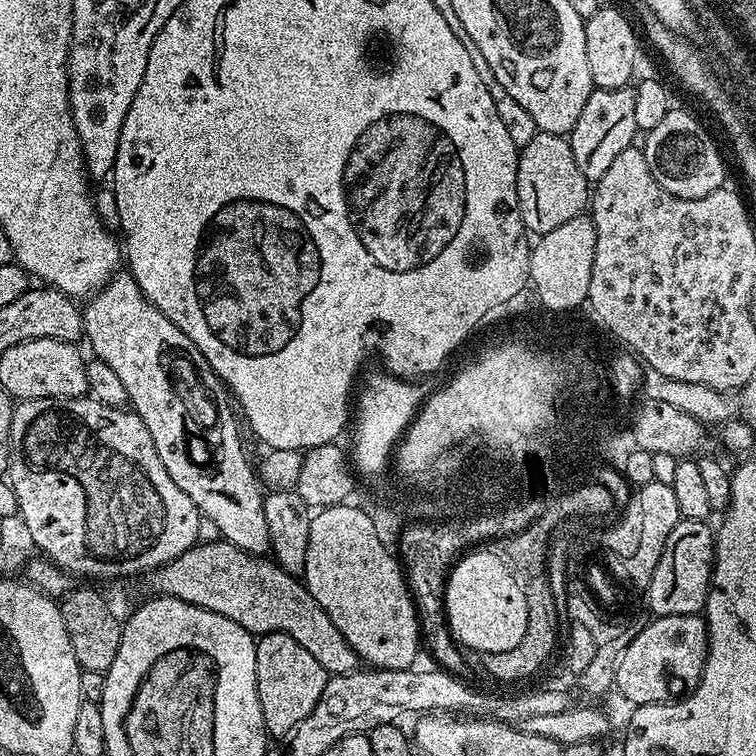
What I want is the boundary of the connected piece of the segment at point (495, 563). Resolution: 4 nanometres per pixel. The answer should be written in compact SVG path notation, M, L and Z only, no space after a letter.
M472 550L461 556L448 577L448 593L444 596L444 605L448 607L448 625L457 641L465 649L473 648L476 654L514 650L514 646L522 642L522 634L526 634L526 598L522 598L522 590L507 563L497 553L496 557L494 553L484 551L488 550Z

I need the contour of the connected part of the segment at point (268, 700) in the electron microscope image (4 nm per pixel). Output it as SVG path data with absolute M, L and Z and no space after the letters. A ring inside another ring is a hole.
M267 632L256 640L256 689L262 706L264 731L269 737L287 737L318 706L329 672L314 659L314 654L298 646L294 638L281 632Z

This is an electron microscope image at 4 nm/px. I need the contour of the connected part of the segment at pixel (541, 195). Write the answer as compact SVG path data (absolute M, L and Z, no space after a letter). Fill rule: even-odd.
M537 131L524 148L519 149L516 157L516 194L520 217L529 233L543 234L562 226L562 222L570 222L570 218L581 215L590 204L590 182L578 170L578 162L574 162L574 150L571 143L563 136L555 136L549 132Z

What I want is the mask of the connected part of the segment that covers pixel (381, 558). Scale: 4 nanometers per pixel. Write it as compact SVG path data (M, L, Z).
M351 503L335 504L333 508L321 508L311 517L310 542L306 550L306 566L303 581L310 594L330 614L330 622L342 630L342 638L350 642L357 657L365 665L378 668L412 668L416 651L421 651L422 637L416 622L416 606L412 603L412 593L408 591L408 581L398 563L397 557L386 550L381 539L374 532L373 523L359 506Z

